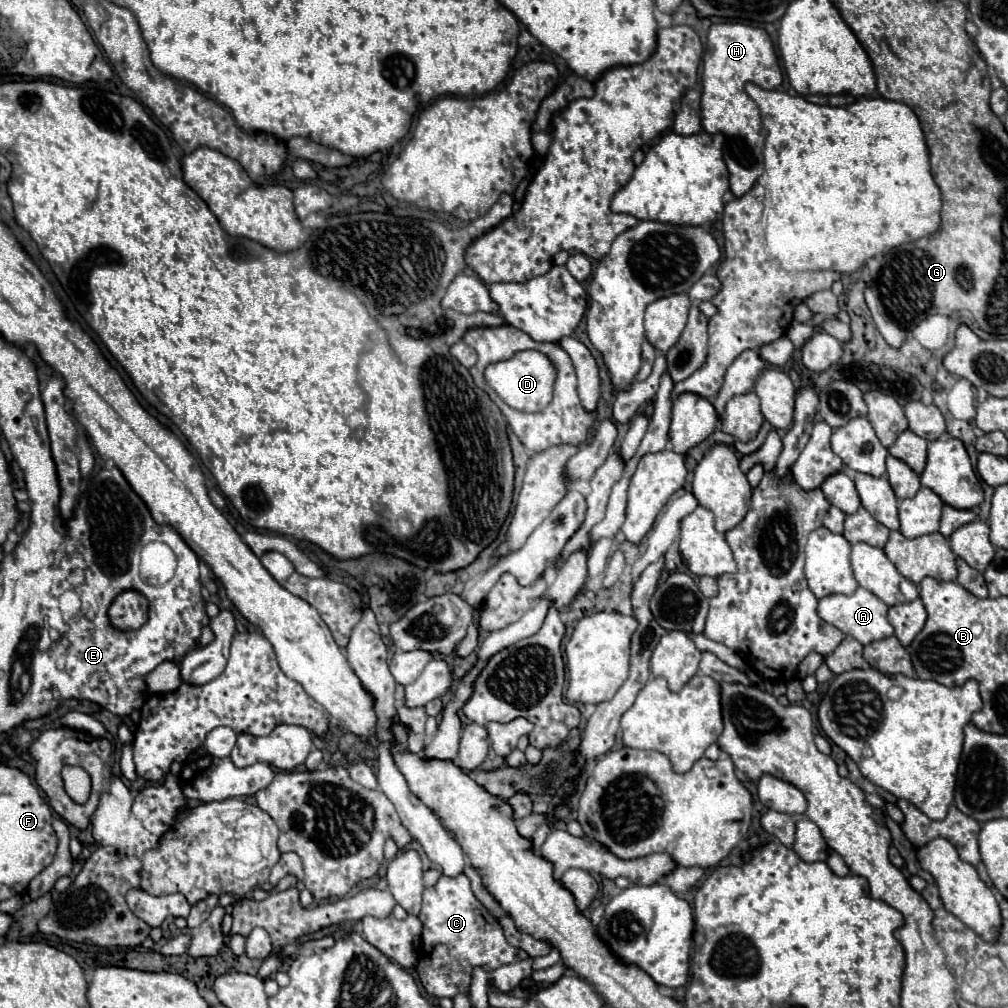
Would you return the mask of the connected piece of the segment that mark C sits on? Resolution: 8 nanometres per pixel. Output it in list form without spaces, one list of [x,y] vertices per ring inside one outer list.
[[[440,875],[434,887],[424,889],[424,903],[418,917],[424,925],[422,943],[430,947],[422,951],[416,971],[422,987],[432,997],[454,999],[458,993],[468,995],[472,971],[476,967],[492,971],[528,957],[526,951],[518,951],[518,947],[510,947],[510,943],[506,943],[500,923],[486,909],[482,909],[482,903],[474,897],[466,875]]]

